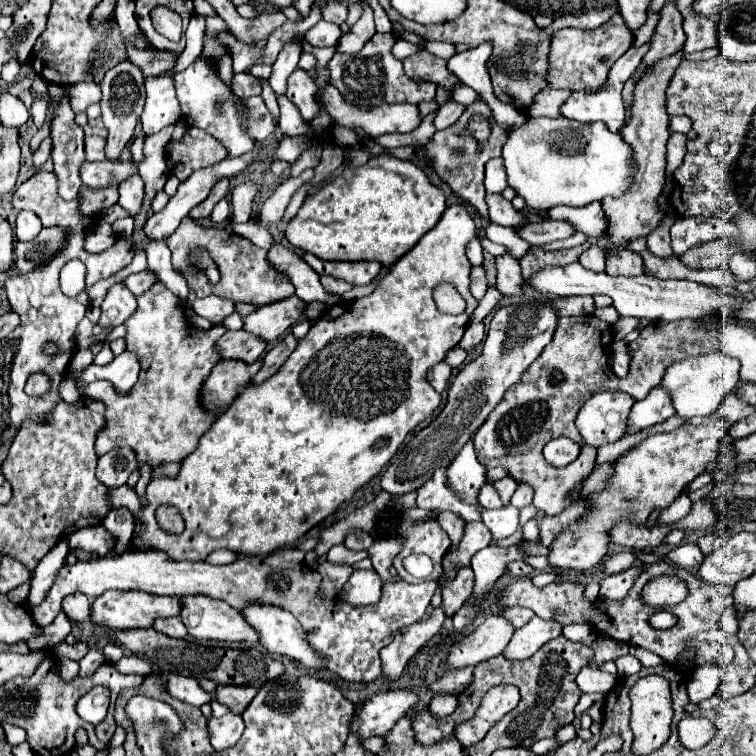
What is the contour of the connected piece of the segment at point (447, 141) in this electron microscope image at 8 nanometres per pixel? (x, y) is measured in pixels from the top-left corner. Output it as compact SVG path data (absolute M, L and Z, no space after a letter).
M477 96L477 100L465 108L463 116L453 124L449 126L447 130L441 130L441 132L435 132L435 158L425 158L429 160L429 168L441 178L443 184L447 184L447 188L461 200L461 202L469 202L475 206L477 214L485 220L485 222L491 222L489 220L489 210L487 210L487 204L485 204L485 186L483 186L483 172L485 172L485 164L491 160L491 158L499 158L501 156L501 148L507 140L507 132L493 122L491 118L491 138L487 142L487 146L483 150L477 148L477 142L475 140L469 140L465 136L459 136L461 134L461 128L465 128L465 124L469 122L469 116L473 114L483 114L483 116L489 116L491 114L491 108L489 104Z

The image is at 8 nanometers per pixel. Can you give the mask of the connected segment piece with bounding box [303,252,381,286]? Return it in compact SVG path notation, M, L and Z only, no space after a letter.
M309 252L303 254L303 260L317 272L329 274L333 278L345 280L351 286L367 286L379 274L381 264L377 262L325 262Z

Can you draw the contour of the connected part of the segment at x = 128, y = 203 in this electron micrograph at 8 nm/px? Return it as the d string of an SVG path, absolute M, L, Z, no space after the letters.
M133 178L133 180L125 180L119 186L119 206L125 208L129 212L129 216L137 216L141 212L145 200L145 190L143 190L143 180L141 178Z

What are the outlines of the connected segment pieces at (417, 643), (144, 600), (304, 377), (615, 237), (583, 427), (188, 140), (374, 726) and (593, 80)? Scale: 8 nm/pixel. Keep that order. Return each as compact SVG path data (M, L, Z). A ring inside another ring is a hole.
M437 608L429 620L417 622L409 628L401 628L395 640L381 650L381 672L389 682L397 682L401 678L409 658L441 630L443 620L445 612L443 608Z
M109 590L103 592L91 606L91 620L99 626L109 626L111 630L127 630L127 628L149 628L157 618L179 616L181 598L177 596L153 596L137 590Z
M461 202L449 206L437 228L433 228L433 232L427 232L417 244L413 250L409 250L405 256L401 256L401 260L397 260L395 264L391 264L389 272L379 280L377 288L365 296L365 298L359 298L359 300L353 300L353 302L347 302L347 300L341 300L339 304L335 304L333 308L327 308L325 314L315 322L315 326L309 330L309 334L305 338L299 340L297 348L291 352L291 356L287 358L287 362L283 364L283 368L271 376L269 380L265 380L263 384L259 386L247 386L243 388L243 394L239 394L235 398L235 402L227 408L227 412L223 416L219 416L215 420L215 424L199 438L199 444L197 448L183 458L181 462L181 470L175 478L155 478L149 482L147 486L147 492L145 492L145 498L149 500L149 506L143 508L141 506L141 500L137 496L137 492L123 484L119 488L113 488L107 492L107 502L111 504L111 508L117 508L117 506L125 506L131 510L131 514L135 516L135 532L133 532L133 538L131 538L131 548L133 550L159 550L159 552L165 552L169 556L169 560L193 560L193 562L199 562L199 560L205 560L211 552L215 550L221 550L221 548L227 548L227 550L233 550L237 554L245 554L245 556L269 556L273 554L275 550L279 548L287 548L291 544L297 542L297 538L305 536L311 528L315 528L319 522L323 522L327 516L331 516L339 504L347 502L353 498L353 494L363 488L373 476L377 476L381 472L381 468L393 458L393 454L397 452L397 448L401 446L401 442L407 438L407 434L411 434L419 422L427 420L435 408L441 404L441 394L435 392L435 388L431 388L431 384L427 382L427 372L439 364L445 354L455 348L467 328L467 322L469 322L469 314L477 308L477 300L471 296L469 292L469 272L471 272L471 262L467 258L467 244L477 238L477 226L467 210L467 206L463 206ZM439 282L451 282L457 286L457 290L461 292L461 296L465 298L467 302L467 310L463 314L457 314L457 316L451 316L451 314L441 314L433 302L433 288L439 284ZM379 436L389 436L389 446L385 446L383 450L371 450L371 444L379 438ZM163 504L169 504L169 506L175 506L183 520L185 520L185 530L181 534L165 534L157 522L155 522L155 510Z
M683 50L657 60L653 66L645 68L641 78L635 84L633 92L633 106L631 106L631 120L629 124L623 126L621 136L625 138L627 144L633 148L633 160L637 164L637 176L633 182L633 188L625 192L619 200L603 200L603 210L609 220L609 242L613 246L625 246L631 238L647 236L651 234L663 214L657 210L657 196L663 190L665 184L665 144L669 140L669 116L667 116L667 106L665 106L665 92L669 88L669 82L685 58Z
M597 392L581 408L577 416L577 428L583 442L599 448L613 444L627 432L629 412L635 400L623 392Z
M189 128L185 136L173 146L173 152L169 152L167 164L169 172L183 182L191 172L213 166L223 158L227 158L225 148L221 148L221 144L213 140L213 136L201 132L199 128Z
M397 688L379 692L363 704L355 720L351 720L351 728L357 730L363 738L387 736L389 730L417 704L419 696L413 690Z
M613 14L609 22L595 30L575 30L563 28L553 34L551 40L551 76L549 88L567 88L567 90L599 90L609 76L615 60L633 44L633 32L627 28L621 14Z

